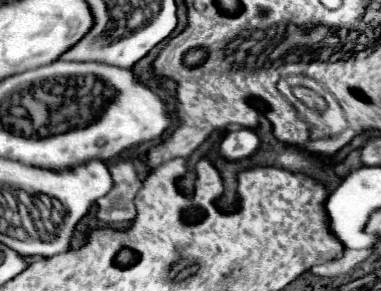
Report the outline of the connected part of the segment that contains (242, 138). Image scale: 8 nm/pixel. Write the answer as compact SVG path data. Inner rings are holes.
M250 129L229 132L218 144L218 156L226 162L238 162L252 156L260 146L260 138Z

